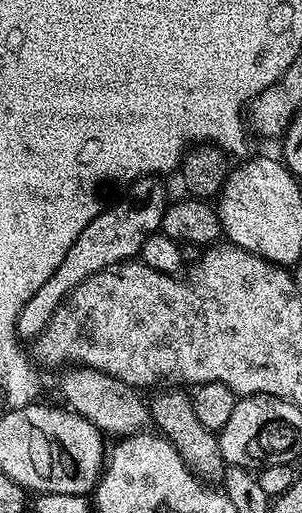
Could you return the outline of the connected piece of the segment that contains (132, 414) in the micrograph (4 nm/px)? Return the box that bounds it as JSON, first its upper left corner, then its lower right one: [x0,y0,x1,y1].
[59,365,151,439]

